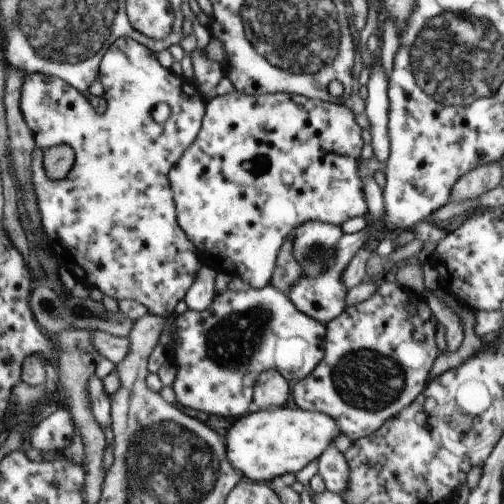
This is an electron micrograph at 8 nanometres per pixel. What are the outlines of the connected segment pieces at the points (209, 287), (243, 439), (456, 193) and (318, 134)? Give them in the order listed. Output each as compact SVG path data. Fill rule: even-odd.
M201 263L199 271L196 272L195 282L188 288L184 296L186 308L192 311L202 311L209 304L212 304L216 292L213 291L214 277L217 268L209 267Z
M283 405L247 413L243 418L232 421L222 440L228 463L241 476L257 483L267 483L276 482L282 474L294 473L307 466L323 454L327 444L339 434L336 421L325 413Z
M489 163L467 171L452 186L448 200L454 203L473 201L491 188L499 186L501 180L499 163Z
M227 92L216 95L209 102L204 103L204 113L201 119L199 132L195 140L181 153L179 160L168 170L169 186L172 189L176 221L183 234L194 244L198 254L206 250L210 256L217 259L216 263L223 271L232 276L238 276L251 289L263 288L271 283L272 272L275 268L276 255L285 239L296 230L300 224L308 221L321 221L332 225L341 226L353 217L362 217L365 212L365 201L361 192L361 180L357 174L357 162L359 162L359 148L363 144L361 130L355 124L350 110L343 108L341 104L331 101L309 99L303 95L290 95L287 93L267 93L251 96L245 93Z

